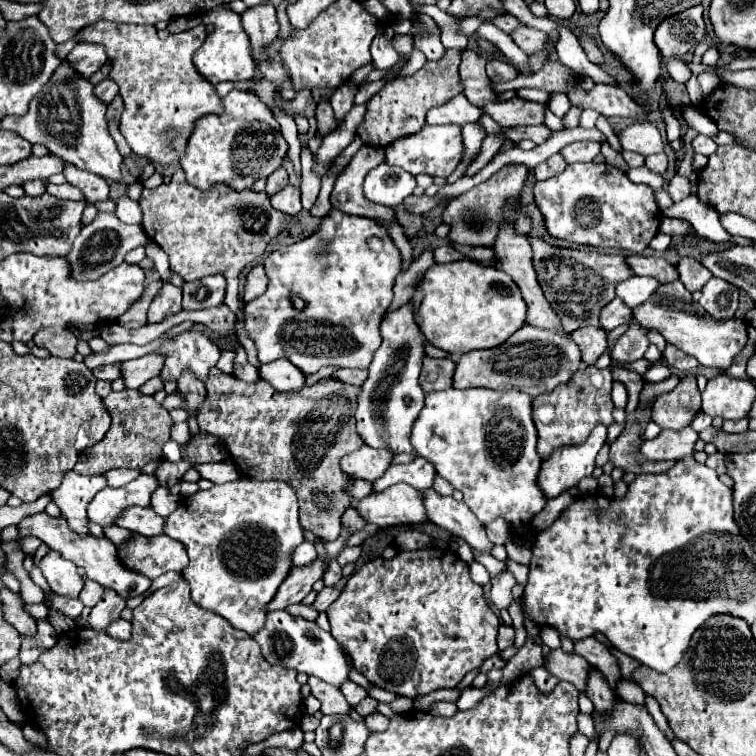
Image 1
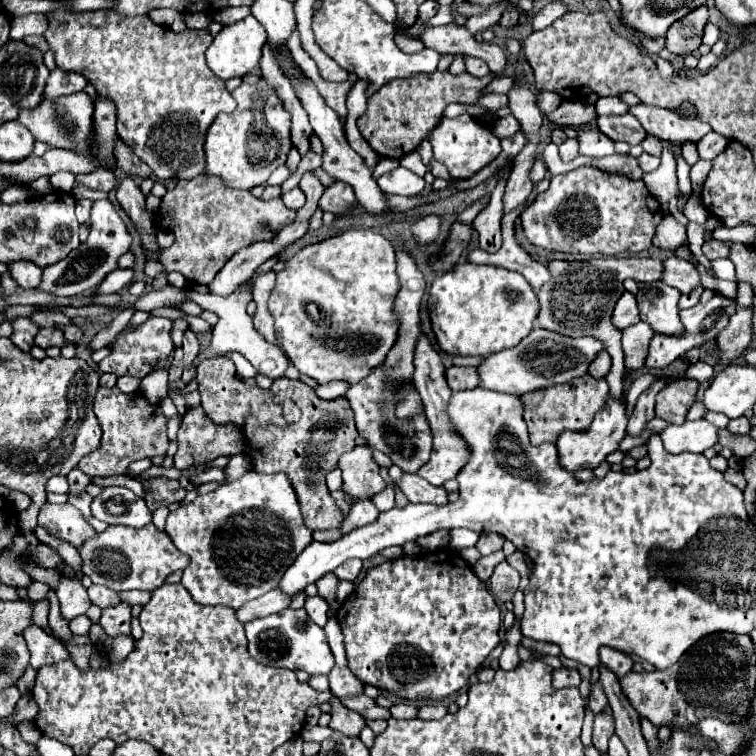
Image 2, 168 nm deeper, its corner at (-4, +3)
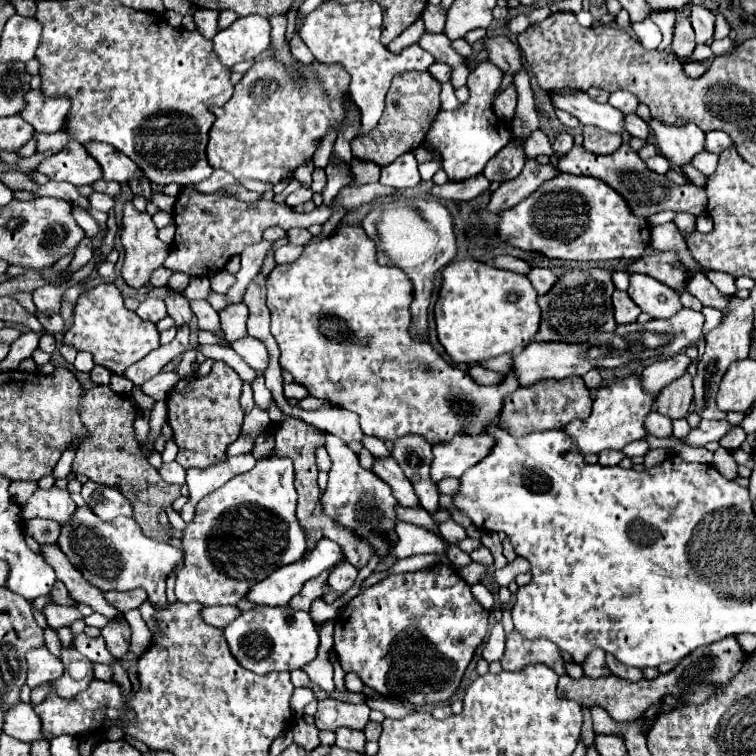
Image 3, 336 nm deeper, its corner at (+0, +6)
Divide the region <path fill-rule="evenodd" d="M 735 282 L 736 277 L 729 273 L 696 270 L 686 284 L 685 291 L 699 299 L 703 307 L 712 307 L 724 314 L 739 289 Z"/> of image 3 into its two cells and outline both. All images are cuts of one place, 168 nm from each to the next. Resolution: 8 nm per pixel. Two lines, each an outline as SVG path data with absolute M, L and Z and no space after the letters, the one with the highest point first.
M696 270L695 275L692 275L688 284L686 284L685 291L694 295L696 299L699 299L703 307L712 307L723 314L730 308L731 295L720 292L707 279L705 272Z
M706 271L705 274L707 279L709 279L715 287L726 295L731 295L731 297L734 297L735 293L739 289L735 283L736 277L729 275L729 273Z

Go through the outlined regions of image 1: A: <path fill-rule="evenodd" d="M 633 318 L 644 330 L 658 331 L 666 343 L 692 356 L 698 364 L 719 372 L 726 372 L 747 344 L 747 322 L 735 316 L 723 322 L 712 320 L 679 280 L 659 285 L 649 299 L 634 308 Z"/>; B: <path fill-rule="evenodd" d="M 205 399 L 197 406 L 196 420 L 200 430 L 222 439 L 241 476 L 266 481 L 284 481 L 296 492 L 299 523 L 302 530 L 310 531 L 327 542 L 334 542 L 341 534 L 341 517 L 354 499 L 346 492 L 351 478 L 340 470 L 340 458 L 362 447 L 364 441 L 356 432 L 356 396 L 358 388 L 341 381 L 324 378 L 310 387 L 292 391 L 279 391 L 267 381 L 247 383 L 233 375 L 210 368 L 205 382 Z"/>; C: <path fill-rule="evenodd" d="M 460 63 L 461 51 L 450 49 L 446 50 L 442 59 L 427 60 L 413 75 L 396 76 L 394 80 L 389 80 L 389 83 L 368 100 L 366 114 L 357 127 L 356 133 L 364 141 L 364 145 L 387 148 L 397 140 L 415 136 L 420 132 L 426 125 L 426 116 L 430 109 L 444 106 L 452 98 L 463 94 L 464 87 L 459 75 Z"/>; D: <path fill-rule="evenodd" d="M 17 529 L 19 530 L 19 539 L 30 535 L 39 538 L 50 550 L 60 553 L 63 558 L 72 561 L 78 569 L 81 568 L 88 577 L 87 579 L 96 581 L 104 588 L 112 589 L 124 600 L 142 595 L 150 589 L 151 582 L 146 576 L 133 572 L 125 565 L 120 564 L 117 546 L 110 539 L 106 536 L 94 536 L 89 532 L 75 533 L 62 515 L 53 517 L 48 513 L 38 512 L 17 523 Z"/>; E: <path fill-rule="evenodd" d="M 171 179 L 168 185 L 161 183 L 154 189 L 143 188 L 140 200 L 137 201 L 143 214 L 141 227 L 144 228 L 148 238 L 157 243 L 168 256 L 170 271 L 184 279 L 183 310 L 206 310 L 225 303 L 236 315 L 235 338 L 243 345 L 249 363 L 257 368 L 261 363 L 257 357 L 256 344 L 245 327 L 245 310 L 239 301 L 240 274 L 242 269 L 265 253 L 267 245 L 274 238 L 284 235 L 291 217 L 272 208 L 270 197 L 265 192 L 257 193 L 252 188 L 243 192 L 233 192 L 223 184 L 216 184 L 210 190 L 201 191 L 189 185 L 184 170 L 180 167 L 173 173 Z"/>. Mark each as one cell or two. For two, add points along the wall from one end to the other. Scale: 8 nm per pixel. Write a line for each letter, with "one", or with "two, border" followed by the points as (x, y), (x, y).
A: one
B: one
C: one
D: one
E: two, border (185, 282), (202, 278), (208, 274), (220, 273), (226, 283), (224, 302)

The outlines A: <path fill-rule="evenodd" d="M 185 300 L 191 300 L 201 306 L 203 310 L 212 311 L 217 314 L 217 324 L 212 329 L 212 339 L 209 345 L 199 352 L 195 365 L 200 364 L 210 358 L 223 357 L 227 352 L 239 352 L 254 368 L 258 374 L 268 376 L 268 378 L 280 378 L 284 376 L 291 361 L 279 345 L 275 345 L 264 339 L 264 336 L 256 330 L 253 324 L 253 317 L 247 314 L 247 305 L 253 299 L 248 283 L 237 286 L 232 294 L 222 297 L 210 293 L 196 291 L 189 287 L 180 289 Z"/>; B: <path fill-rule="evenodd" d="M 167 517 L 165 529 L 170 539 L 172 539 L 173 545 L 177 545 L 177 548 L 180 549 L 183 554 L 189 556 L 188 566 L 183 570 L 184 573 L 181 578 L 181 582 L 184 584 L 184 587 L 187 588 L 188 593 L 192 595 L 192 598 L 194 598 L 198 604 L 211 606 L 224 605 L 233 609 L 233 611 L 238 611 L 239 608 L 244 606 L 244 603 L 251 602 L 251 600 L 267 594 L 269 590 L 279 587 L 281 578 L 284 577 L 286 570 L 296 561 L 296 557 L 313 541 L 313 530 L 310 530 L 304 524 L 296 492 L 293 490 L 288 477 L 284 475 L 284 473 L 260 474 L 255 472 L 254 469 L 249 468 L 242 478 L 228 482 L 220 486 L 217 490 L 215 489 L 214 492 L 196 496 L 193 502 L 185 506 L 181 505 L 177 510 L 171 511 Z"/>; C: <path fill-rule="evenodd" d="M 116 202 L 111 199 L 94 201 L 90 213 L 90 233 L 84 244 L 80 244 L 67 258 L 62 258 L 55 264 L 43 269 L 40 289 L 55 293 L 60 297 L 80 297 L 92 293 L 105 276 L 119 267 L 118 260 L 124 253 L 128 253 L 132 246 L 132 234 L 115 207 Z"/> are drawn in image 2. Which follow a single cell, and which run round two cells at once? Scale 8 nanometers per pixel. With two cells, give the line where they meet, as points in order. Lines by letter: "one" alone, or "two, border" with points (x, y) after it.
A: one
B: one
C: one

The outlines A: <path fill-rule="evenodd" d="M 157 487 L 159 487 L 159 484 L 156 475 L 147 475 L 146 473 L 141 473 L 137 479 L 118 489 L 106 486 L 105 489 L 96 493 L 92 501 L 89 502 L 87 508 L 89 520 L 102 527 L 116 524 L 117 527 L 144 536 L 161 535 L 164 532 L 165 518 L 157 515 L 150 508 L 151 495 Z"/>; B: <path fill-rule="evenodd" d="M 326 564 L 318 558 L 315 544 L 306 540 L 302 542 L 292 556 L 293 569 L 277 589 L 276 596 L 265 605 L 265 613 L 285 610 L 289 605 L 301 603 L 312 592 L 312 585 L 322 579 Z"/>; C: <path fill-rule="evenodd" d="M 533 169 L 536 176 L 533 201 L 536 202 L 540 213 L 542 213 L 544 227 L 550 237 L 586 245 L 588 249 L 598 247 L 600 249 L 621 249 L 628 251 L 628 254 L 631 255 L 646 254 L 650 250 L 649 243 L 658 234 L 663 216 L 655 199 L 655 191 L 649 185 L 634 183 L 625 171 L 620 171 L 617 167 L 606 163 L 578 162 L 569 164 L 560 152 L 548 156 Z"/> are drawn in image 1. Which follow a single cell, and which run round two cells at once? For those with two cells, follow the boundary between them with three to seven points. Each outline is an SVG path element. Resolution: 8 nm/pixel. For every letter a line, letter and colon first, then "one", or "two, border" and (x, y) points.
A: two, border (149, 507), (128, 506), (115, 519), (115, 523)
B: two, border (317, 557), (312, 564), (293, 568)
C: two, border (568, 163), (554, 176), (536, 181)

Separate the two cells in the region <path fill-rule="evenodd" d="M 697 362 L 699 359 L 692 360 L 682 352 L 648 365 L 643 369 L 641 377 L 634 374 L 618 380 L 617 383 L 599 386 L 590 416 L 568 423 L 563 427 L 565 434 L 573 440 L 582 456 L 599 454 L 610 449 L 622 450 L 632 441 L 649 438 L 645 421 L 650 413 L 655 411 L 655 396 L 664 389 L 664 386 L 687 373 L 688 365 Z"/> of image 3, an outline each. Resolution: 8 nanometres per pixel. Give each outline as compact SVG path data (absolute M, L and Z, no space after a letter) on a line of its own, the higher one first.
M685 352L656 361L643 369L641 373L643 387L648 392L657 395L660 390L664 389L664 386L687 373L688 365L697 362L699 362L699 359L692 360L688 358Z
M636 374L624 377L611 385L601 385L594 397L590 416L586 419L576 419L563 429L582 456L599 454L610 449L622 450L632 441L649 438L645 421L650 413L655 411L655 396L645 390L641 377Z

